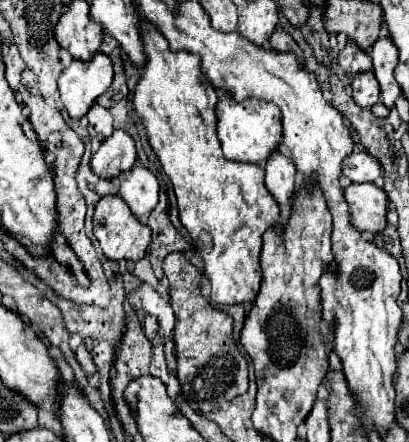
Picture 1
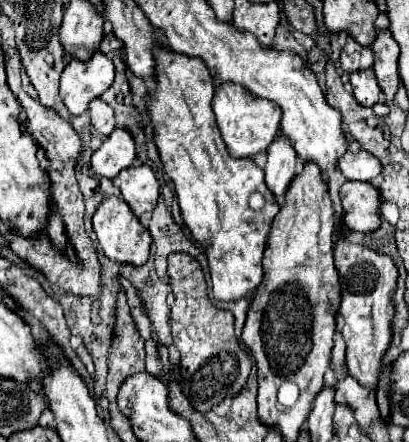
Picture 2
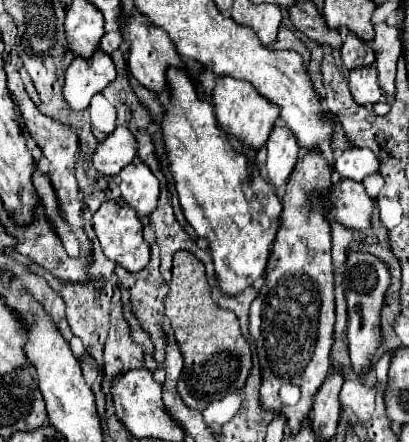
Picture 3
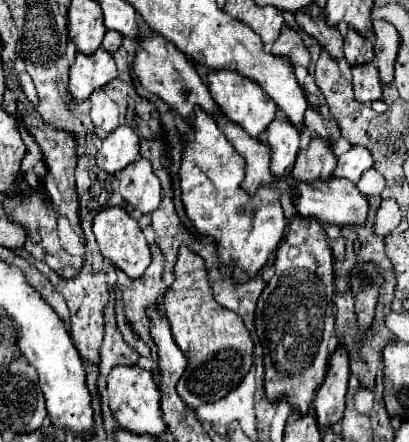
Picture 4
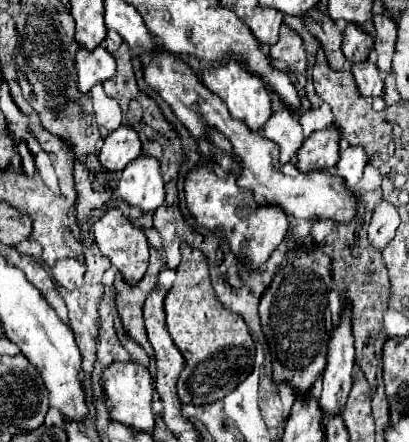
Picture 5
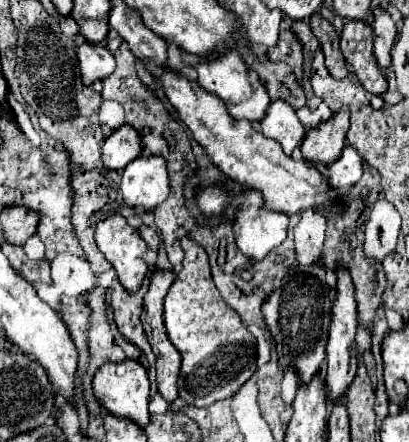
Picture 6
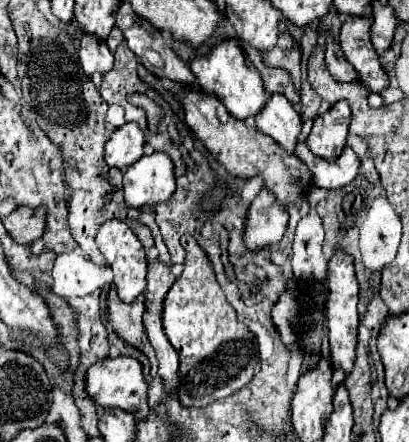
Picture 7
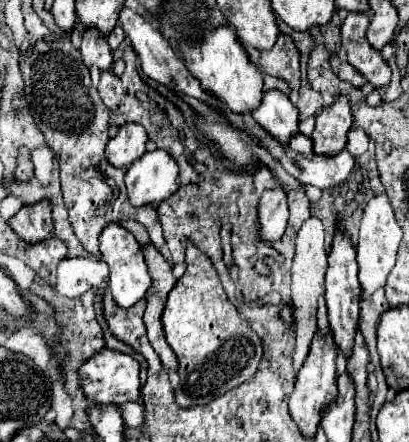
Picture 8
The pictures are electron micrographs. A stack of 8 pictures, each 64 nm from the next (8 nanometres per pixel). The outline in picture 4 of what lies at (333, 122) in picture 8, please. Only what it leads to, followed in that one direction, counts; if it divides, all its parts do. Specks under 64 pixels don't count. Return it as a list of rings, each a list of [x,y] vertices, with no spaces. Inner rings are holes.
[[[312,138],[310,146],[298,152],[296,164],[292,168],[292,178],[296,182],[330,180],[336,168],[336,158],[332,156],[332,144],[324,138]]]

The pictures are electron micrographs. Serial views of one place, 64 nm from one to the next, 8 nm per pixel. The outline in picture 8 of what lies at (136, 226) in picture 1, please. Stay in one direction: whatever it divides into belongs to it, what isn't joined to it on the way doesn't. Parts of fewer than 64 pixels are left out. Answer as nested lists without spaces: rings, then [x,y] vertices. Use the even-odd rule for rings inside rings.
[[[116,222],[108,224],[104,228],[104,232],[100,232],[98,242],[100,242],[102,260],[110,266],[110,290],[112,290],[112,296],[114,296],[118,306],[130,308],[132,304],[136,304],[140,298],[146,296],[146,290],[150,286],[150,276],[148,276],[148,268],[146,268],[146,262],[144,262],[142,246],[136,242],[132,232],[128,232],[126,228],[122,228]]]

